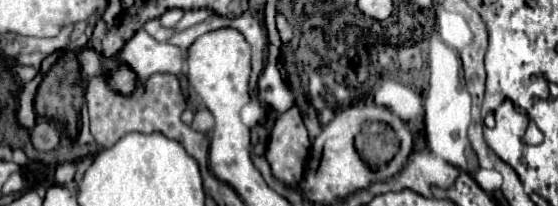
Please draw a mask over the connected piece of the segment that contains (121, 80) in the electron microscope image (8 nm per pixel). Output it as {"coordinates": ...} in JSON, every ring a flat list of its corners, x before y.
{"coordinates":[[121,65,121,69,109,73,109,85,113,85,113,89,117,89,119,93,131,93,135,85,135,73,129,73,129,69]]}

